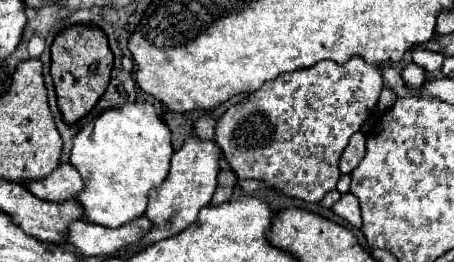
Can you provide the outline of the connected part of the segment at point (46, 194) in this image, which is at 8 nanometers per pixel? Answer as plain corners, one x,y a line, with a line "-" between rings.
61,163
47,179
27,183
27,189
39,199
63,203
75,199
79,191
83,191
83,179
79,177
79,171
73,165

